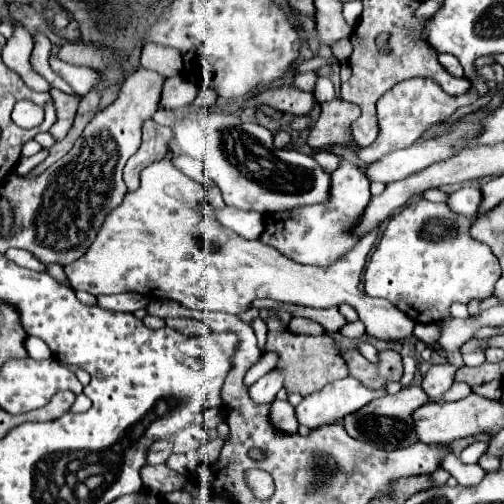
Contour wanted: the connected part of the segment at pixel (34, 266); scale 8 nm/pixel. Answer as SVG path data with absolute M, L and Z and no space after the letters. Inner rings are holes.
M10 248L6 252L6 258L12 260L12 262L16 262L18 266L24 266L24 268L30 268L30 270L44 270L44 264L40 260L32 258L30 252L20 250L20 248Z

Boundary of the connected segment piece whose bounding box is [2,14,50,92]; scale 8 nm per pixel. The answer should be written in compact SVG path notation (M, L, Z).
M10 14L4 18L4 22L10 22L14 26L14 34L12 34L12 38L6 42L6 46L2 50L4 64L10 70L18 72L28 88L38 90L38 92L48 92L50 84L38 72L34 72L34 68L30 64L30 54L32 54L32 48L34 48L32 32L22 22L12 18Z

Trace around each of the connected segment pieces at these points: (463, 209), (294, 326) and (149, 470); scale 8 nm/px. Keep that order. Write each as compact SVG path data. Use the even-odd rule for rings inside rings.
M464 186L452 194L448 194L448 208L454 214L472 218L480 206L480 188L472 188L472 186Z
M292 318L290 324L288 324L288 332L292 334L306 334L306 336L318 336L318 334L324 334L324 328L314 322L314 320L308 320L308 318Z
M166 464L160 466L144 466L140 470L142 482L148 490L156 494L168 494L174 490L182 490L186 484L186 478L174 470L170 470Z

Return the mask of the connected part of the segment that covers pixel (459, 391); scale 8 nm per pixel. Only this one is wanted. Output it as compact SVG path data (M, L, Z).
M454 382L450 390L444 394L444 400L460 400L470 394L470 386L466 382Z

